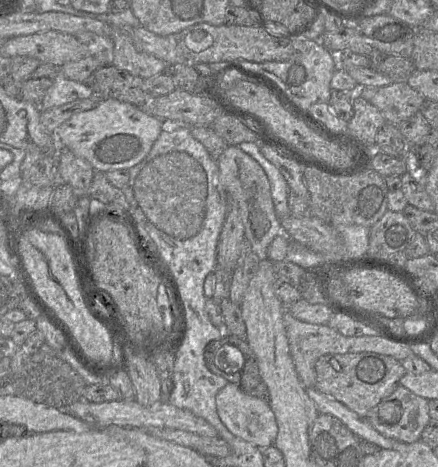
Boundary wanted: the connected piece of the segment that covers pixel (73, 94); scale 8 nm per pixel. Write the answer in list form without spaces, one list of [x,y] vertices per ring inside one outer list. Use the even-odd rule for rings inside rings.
[[[58,69],[52,85],[46,91],[41,102],[40,110],[47,110],[75,100],[93,96],[92,89],[84,82],[66,78]]]

